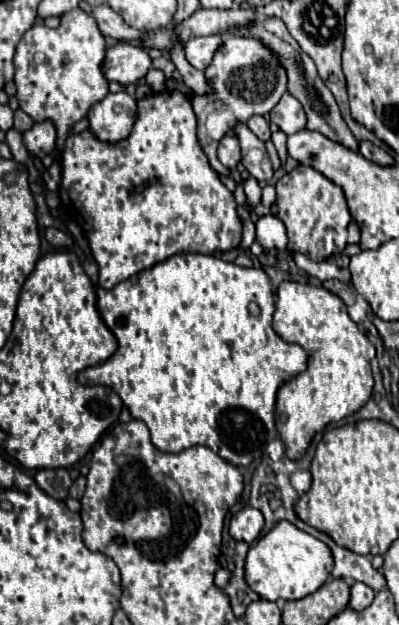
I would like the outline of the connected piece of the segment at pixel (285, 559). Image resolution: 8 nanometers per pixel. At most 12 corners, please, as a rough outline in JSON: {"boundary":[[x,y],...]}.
{"boundary":[[278,521],[246,555],[248,587],[266,601],[320,589],[330,549]]}

